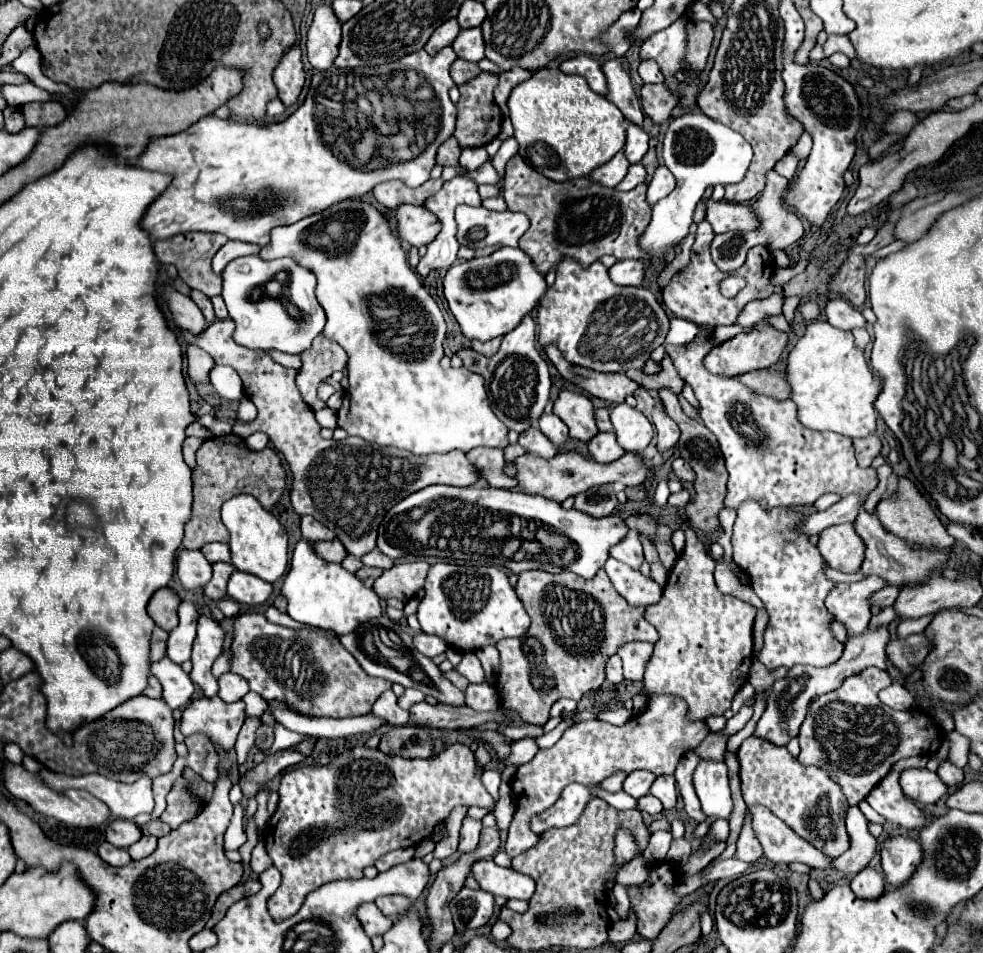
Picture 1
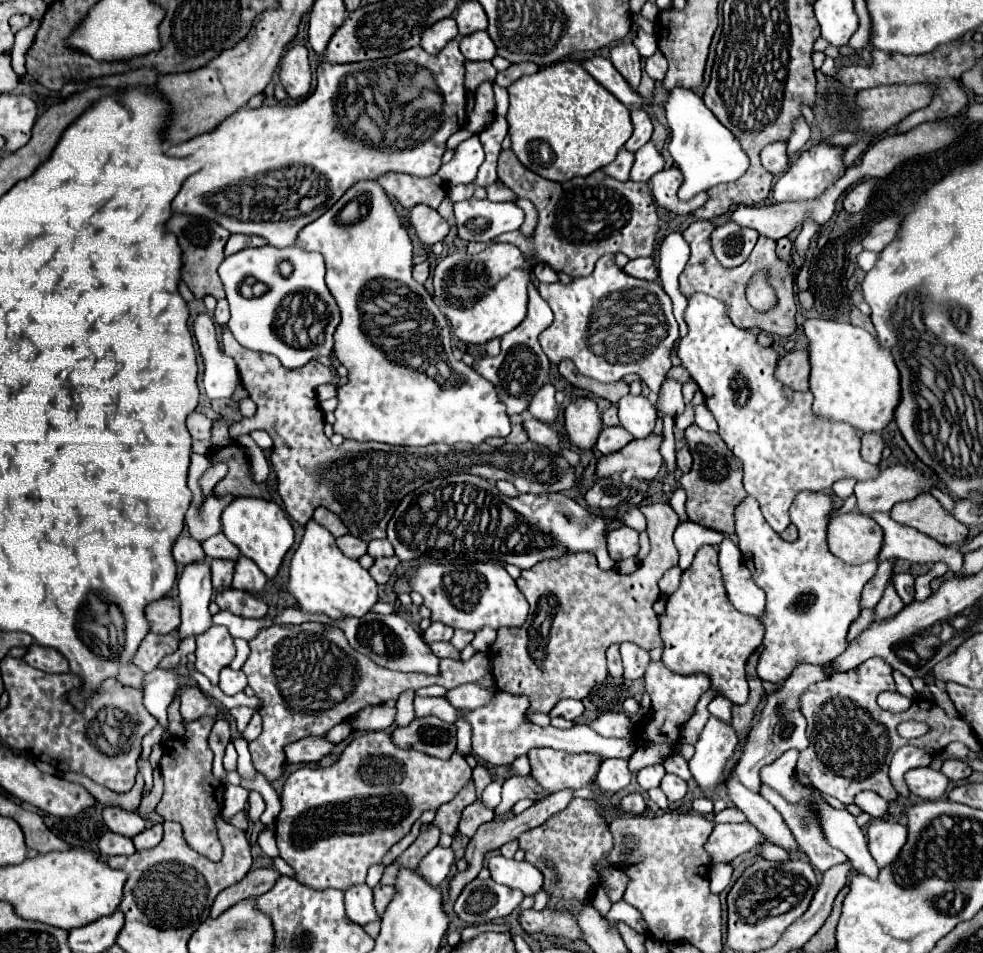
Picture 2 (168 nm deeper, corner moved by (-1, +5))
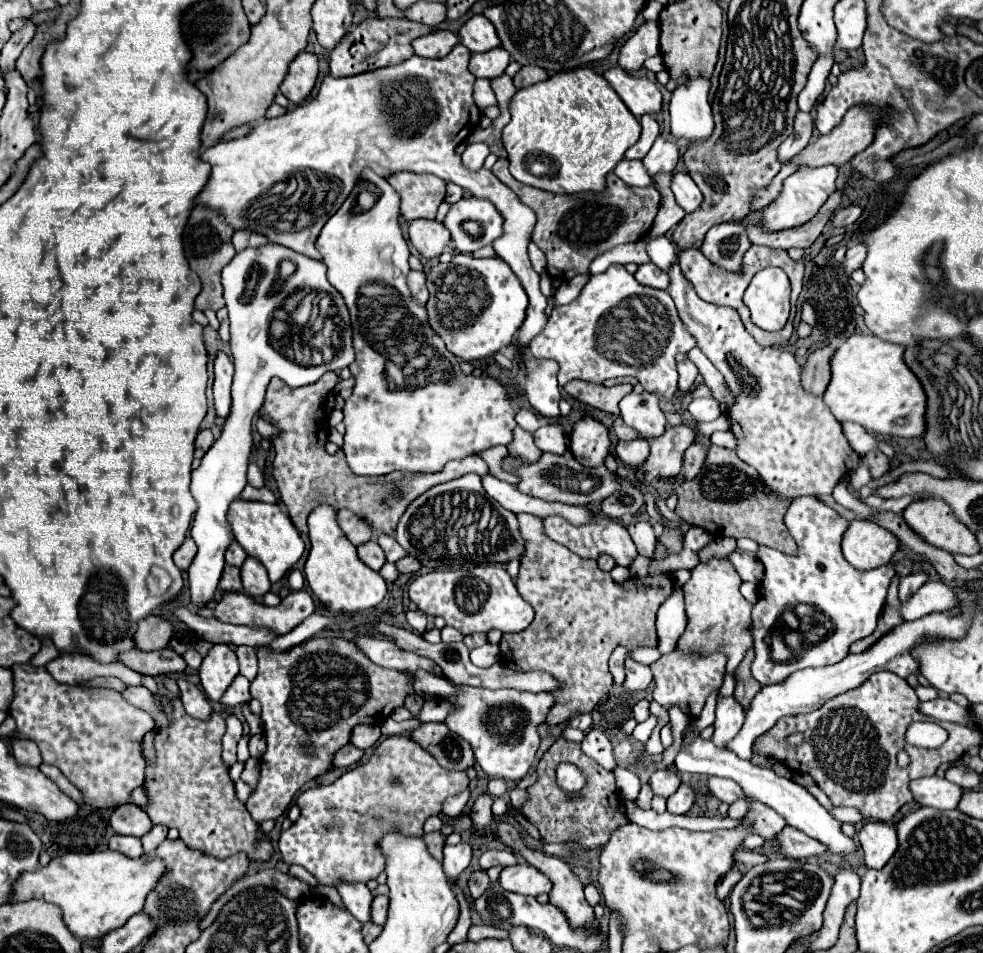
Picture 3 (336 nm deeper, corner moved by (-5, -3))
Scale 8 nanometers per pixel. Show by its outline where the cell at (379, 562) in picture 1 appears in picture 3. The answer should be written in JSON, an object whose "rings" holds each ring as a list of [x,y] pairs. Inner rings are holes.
{"rings":[[[379,534],[379,536],[377,536],[377,542],[379,542],[379,546],[383,548],[383,552],[385,552],[385,556],[387,556],[387,562],[397,562],[397,560],[401,560],[403,556],[407,556],[405,548],[395,540],[395,536]]]}

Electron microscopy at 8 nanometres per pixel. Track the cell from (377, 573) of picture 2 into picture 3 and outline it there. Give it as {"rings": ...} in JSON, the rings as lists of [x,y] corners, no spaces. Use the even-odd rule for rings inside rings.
{"rings":[[[405,556],[397,562],[397,568],[401,574],[409,574],[409,572],[419,572],[421,570],[421,562],[417,562],[413,556]]]}

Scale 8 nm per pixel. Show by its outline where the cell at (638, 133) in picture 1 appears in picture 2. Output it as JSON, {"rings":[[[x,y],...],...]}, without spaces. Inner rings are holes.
{"rings":[[[643,108],[631,110],[631,122],[633,122],[633,136],[625,142],[625,148],[629,152],[637,152],[643,144],[649,142],[653,126],[651,126],[651,120]]]}

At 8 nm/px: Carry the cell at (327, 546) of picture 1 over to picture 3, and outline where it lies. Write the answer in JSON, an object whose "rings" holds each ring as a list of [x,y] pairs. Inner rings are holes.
{"rings":[[[371,540],[369,544],[367,544],[367,542],[361,544],[361,546],[357,548],[357,552],[359,552],[359,558],[361,558],[371,570],[381,570],[381,566],[385,564],[385,554],[381,552],[381,546],[379,546],[375,540]]]}

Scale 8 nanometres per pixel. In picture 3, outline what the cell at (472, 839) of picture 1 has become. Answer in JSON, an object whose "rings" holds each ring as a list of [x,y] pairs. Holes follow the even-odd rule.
{"rings":[[[481,794],[473,808],[471,808],[471,820],[473,820],[473,826],[475,826],[475,832],[477,834],[483,834],[485,828],[493,822],[493,814],[491,814],[491,804],[493,804],[493,798],[489,794]]]}

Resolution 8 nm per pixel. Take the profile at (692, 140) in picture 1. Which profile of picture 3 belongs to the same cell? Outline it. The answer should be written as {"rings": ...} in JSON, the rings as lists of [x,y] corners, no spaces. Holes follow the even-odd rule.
{"rings":[[[703,76],[681,84],[671,98],[671,132],[675,138],[689,142],[707,140],[713,132],[713,116],[709,104],[711,82]]]}

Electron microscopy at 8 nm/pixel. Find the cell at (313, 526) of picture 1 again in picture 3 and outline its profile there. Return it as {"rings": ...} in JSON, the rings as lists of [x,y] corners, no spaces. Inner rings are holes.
{"rings":[[[341,510],[341,512],[337,514],[337,520],[339,520],[339,526],[343,528],[345,536],[347,536],[355,546],[365,544],[365,542],[369,542],[369,540],[375,538],[375,532],[373,532],[373,528],[369,526],[369,522],[363,520],[363,518],[359,518],[359,516],[355,516],[355,514],[349,512],[349,510]]]}

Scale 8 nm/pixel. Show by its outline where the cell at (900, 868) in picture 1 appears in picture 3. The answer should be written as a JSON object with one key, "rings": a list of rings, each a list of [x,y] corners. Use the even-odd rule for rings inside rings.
{"rings":[[[867,822],[859,832],[867,868],[883,868],[897,850],[897,832],[885,822]]]}

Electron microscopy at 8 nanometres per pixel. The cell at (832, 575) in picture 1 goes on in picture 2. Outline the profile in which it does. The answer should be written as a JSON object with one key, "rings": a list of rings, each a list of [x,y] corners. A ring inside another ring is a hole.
{"rings":[[[879,512],[871,516],[877,520],[877,524],[883,528],[883,534],[885,534],[885,542],[879,552],[879,562],[891,560],[891,558],[903,558],[915,564],[945,562],[951,572],[961,570],[963,554],[957,548],[943,546],[913,528],[901,526],[895,520],[891,520],[889,514]]]}

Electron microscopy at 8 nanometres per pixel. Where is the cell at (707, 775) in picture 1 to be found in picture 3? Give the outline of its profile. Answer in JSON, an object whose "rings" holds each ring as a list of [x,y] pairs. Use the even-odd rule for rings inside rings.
{"rings":[[[719,696],[717,698],[717,720],[715,720],[715,734],[713,734],[713,742],[719,748],[725,748],[727,742],[731,738],[735,738],[735,734],[741,730],[745,720],[745,708],[741,708],[741,704],[737,704],[735,696]]]}

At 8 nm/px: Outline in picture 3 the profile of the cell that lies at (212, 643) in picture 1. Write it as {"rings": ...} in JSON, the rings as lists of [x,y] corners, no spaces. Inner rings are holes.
{"rings":[[[215,644],[199,666],[199,678],[203,692],[209,700],[217,702],[233,678],[239,674],[239,662],[227,644]]]}

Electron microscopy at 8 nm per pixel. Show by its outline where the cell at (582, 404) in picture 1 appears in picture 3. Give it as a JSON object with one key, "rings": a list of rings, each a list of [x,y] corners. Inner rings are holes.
{"rings":[[[587,416],[575,424],[569,448],[579,464],[585,464],[587,468],[601,466],[611,448],[609,428],[603,426],[599,420]]]}

